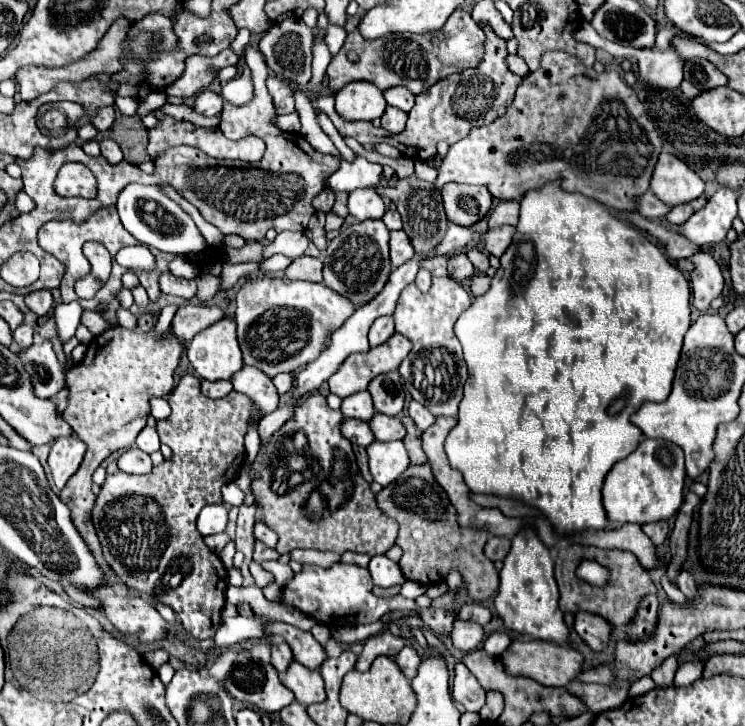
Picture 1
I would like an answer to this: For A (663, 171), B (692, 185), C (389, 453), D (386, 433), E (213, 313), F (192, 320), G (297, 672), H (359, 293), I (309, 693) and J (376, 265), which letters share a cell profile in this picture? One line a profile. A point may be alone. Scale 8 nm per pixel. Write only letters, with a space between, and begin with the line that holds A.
A B
C
D
E F
G I
H J

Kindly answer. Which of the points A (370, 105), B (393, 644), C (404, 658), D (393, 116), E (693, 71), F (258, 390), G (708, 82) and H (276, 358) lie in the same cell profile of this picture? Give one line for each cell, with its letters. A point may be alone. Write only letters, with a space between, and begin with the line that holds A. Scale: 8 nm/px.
A
B
C
D
E G
F
H

